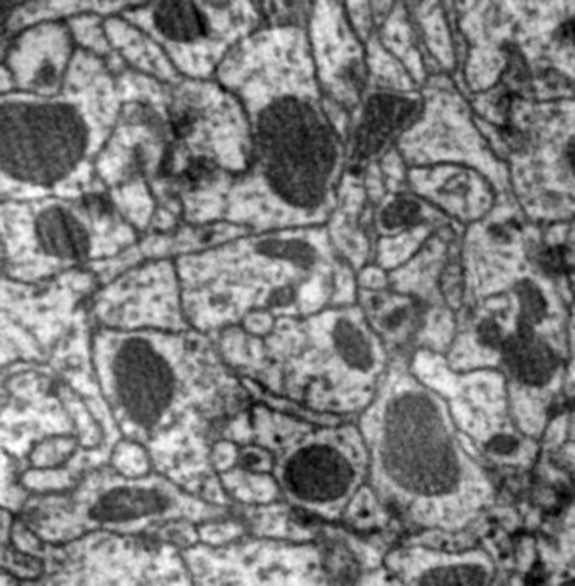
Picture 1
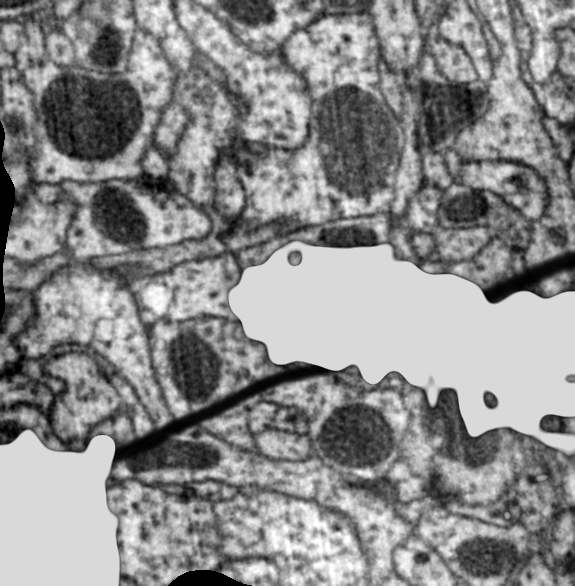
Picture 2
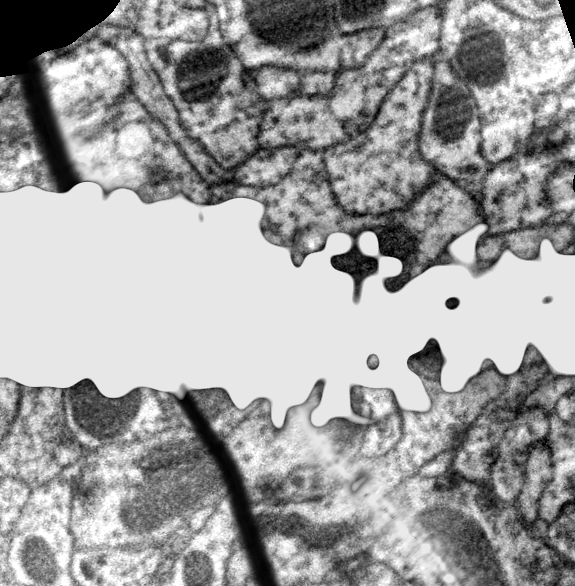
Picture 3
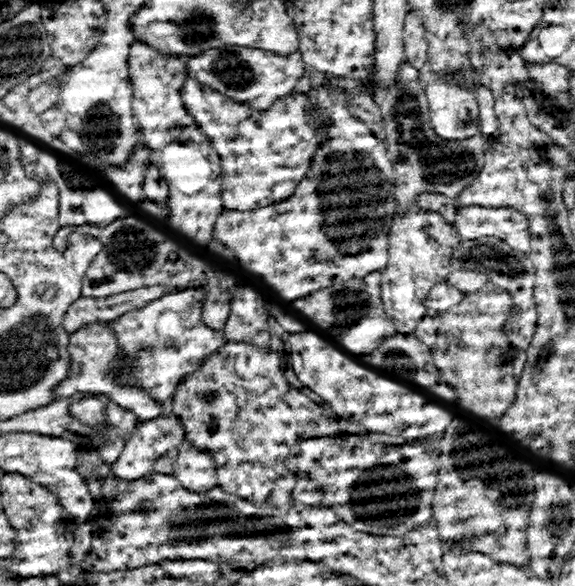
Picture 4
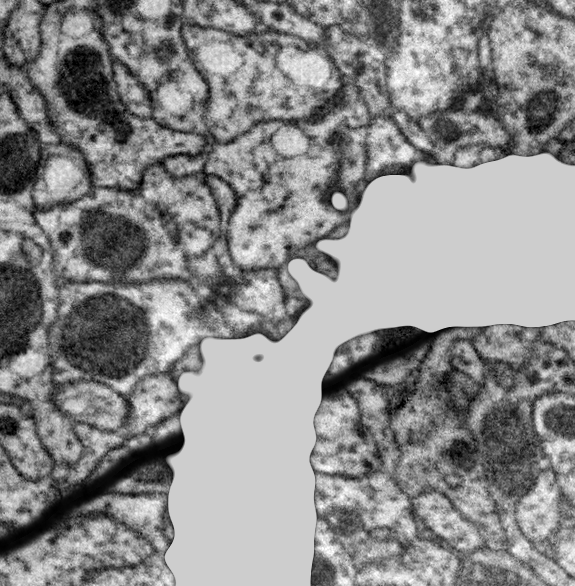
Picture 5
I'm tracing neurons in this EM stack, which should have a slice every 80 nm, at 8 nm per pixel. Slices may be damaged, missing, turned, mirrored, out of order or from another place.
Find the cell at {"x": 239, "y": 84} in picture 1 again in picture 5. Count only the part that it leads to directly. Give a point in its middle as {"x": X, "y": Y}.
{"x": 285, "y": 203}

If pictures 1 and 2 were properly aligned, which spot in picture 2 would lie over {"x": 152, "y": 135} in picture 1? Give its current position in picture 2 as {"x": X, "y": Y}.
{"x": 209, "y": 117}

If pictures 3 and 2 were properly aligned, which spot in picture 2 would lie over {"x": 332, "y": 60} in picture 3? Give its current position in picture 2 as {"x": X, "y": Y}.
{"x": 152, "y": 96}

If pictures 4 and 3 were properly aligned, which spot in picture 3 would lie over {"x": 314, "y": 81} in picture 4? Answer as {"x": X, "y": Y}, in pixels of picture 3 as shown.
{"x": 467, "y": 194}

